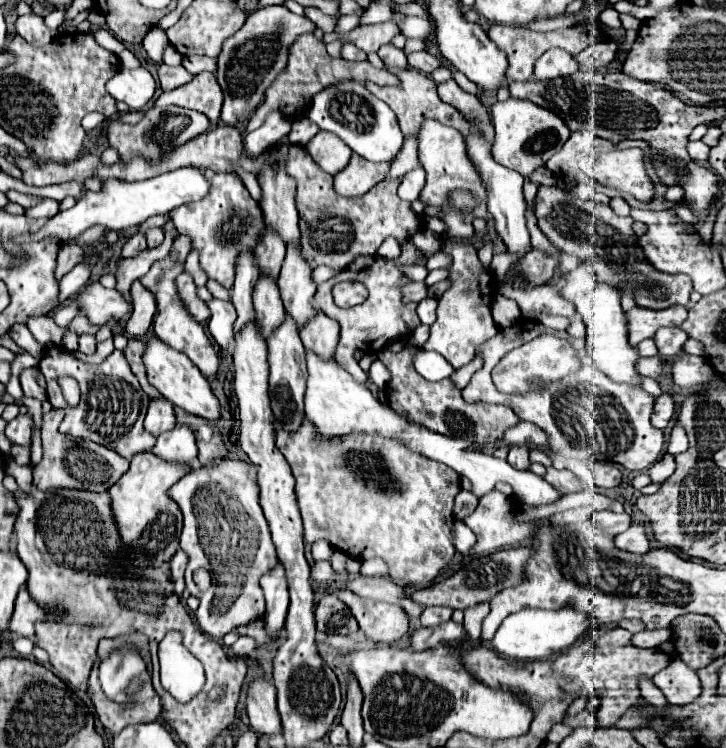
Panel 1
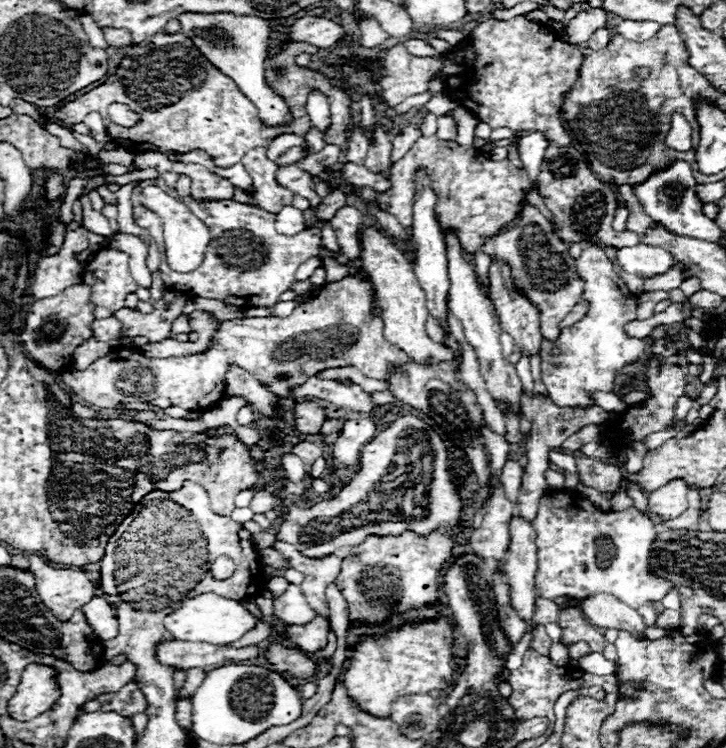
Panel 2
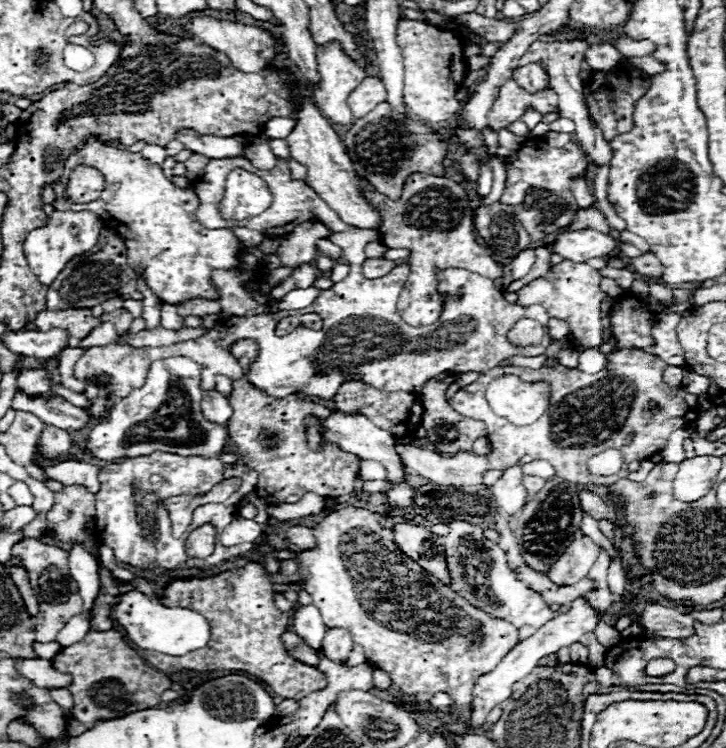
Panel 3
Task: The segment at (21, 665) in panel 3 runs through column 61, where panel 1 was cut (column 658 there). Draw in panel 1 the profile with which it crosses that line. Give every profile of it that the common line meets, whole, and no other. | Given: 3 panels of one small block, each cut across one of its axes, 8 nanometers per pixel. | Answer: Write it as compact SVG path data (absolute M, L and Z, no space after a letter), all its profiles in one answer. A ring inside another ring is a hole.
M672 660L652 680L664 692L670 704L686 704L700 694L700 680L696 670L684 666L680 660Z

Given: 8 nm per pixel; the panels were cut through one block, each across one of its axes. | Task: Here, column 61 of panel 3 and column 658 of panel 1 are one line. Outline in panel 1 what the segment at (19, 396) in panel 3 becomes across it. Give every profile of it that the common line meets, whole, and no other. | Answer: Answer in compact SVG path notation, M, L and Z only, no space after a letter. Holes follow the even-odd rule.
M660 394L656 398L656 404L654 404L654 412L652 412L652 424L656 428L666 428L670 418L674 414L674 400L672 400L672 394Z

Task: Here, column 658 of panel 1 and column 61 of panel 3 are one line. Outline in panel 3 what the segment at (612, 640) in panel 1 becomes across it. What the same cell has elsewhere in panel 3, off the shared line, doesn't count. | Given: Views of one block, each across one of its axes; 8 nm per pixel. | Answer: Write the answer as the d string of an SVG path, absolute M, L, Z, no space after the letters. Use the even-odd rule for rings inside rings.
M116 630L86 634L84 640L62 648L52 664L56 670L72 674L74 684L70 686L70 692L74 696L74 718L86 728L94 726L96 720L110 720L136 710L158 708L162 692L170 690L170 678L164 672L150 668Z

